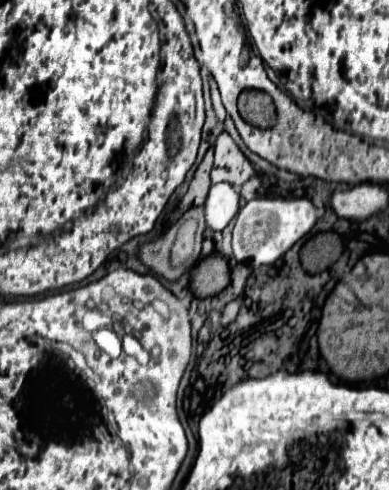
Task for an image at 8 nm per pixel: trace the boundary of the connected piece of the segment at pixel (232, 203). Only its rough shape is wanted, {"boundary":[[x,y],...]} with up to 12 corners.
{"boundary":[[232,183],[212,185],[204,209],[208,227],[222,231],[240,209]]}

